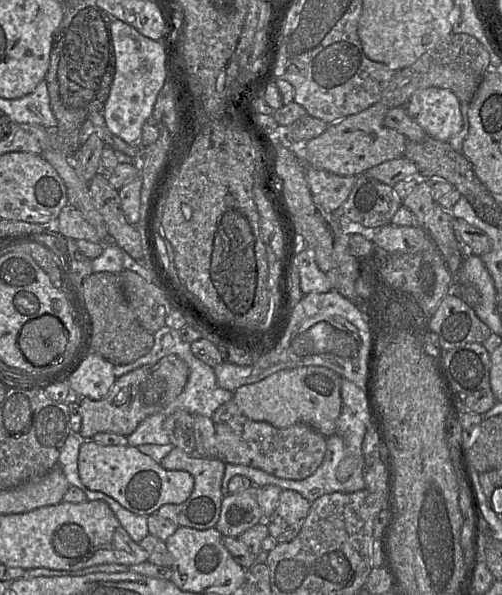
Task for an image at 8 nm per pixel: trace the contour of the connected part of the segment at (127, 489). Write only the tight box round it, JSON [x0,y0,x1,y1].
[78,440,194,516]

